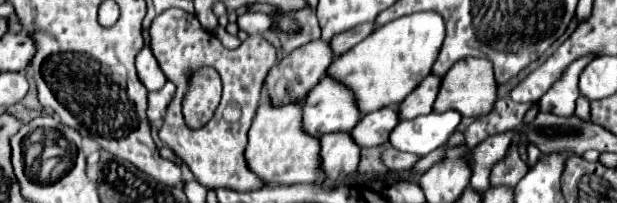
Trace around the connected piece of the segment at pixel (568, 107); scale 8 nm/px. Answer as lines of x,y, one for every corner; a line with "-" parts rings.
586,54
584,58
578,58
576,62
572,62
564,70
560,82
554,82
554,86
540,98
540,102
538,102
540,112
550,112
550,114
556,114
562,118
574,116
576,98
580,96
578,76
588,66
588,62
594,58
596,58
594,54

